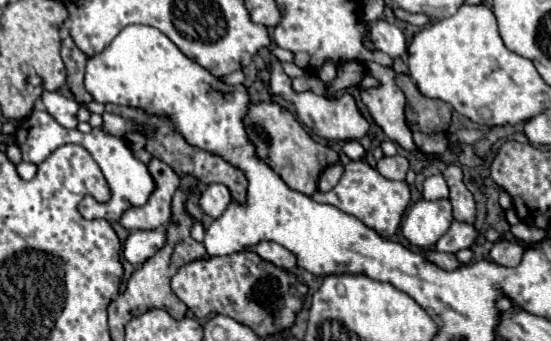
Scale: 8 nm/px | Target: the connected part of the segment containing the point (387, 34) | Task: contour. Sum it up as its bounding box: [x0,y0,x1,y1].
[370,20,406,58]

